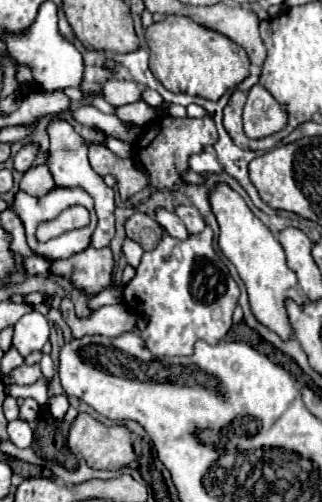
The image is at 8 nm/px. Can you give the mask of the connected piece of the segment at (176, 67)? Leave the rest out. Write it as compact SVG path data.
M166 16L166 20L148 26L144 36L150 48L150 70L164 84L164 88L172 92L218 100L250 76L250 62L242 46L234 44L220 32L202 28L186 16Z

